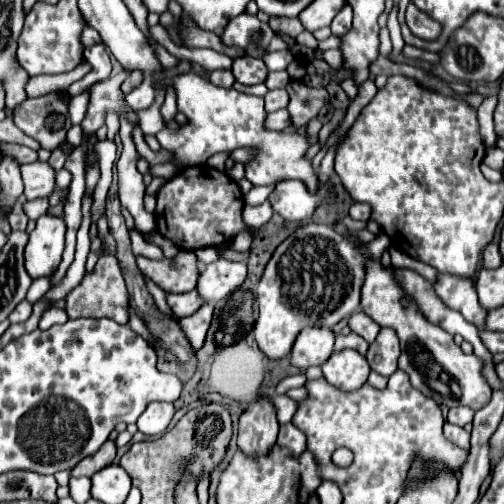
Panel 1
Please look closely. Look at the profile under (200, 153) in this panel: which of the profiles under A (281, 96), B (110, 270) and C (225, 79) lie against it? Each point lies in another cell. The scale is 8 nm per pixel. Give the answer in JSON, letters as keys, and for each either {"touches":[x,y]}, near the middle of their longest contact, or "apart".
{"A":{"touches":[264,105]},"B":"apart","C":{"touches":[218,85]}}

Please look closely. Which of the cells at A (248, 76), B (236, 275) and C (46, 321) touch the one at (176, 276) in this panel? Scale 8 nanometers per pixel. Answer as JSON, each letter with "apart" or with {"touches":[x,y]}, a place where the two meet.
{"A":"apart","B":{"touches":[197,278]},"C":"apart"}

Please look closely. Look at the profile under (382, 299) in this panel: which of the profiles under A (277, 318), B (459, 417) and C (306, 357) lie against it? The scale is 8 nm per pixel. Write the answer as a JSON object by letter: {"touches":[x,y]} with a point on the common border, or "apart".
{"A":{"touches":[364,279]},"B":{"touches":[463,405]},"C":"apart"}

